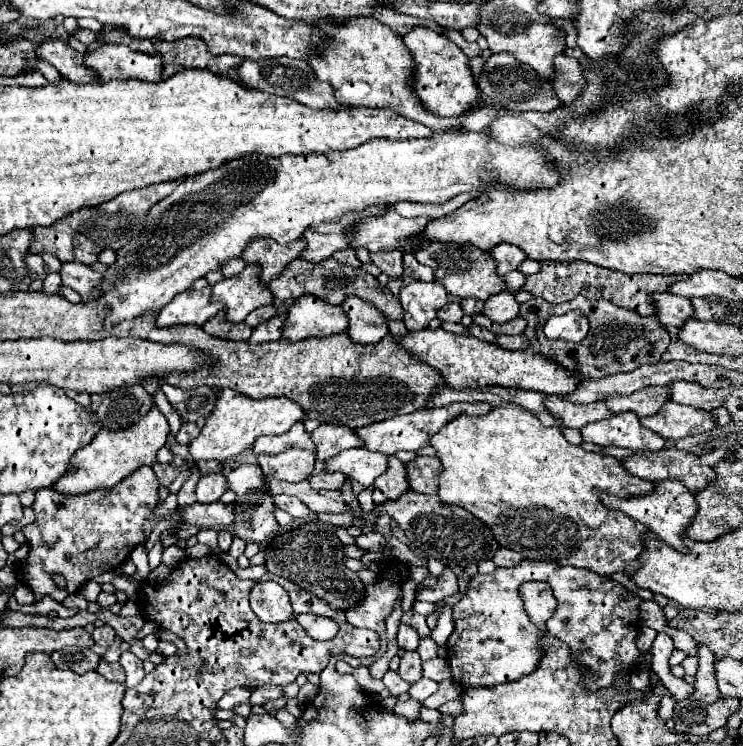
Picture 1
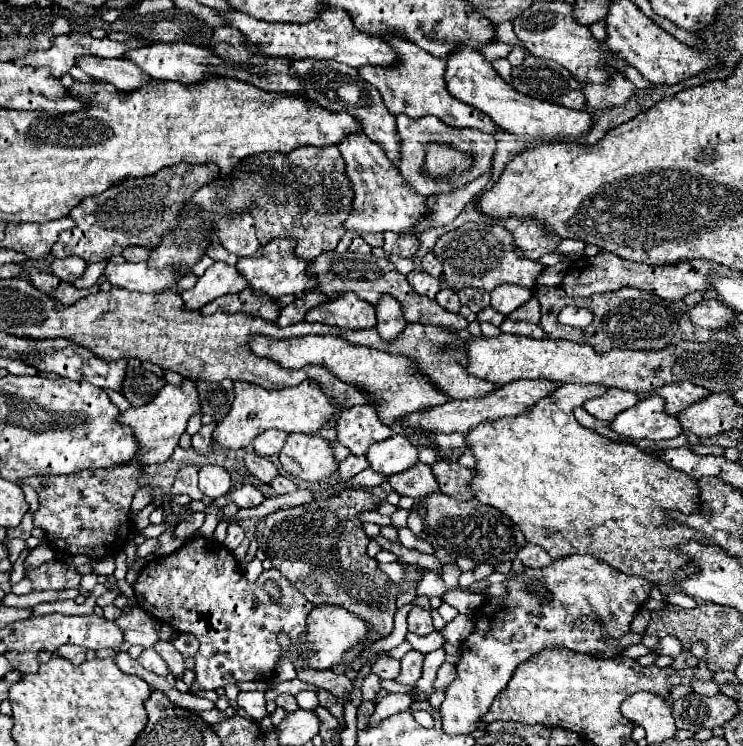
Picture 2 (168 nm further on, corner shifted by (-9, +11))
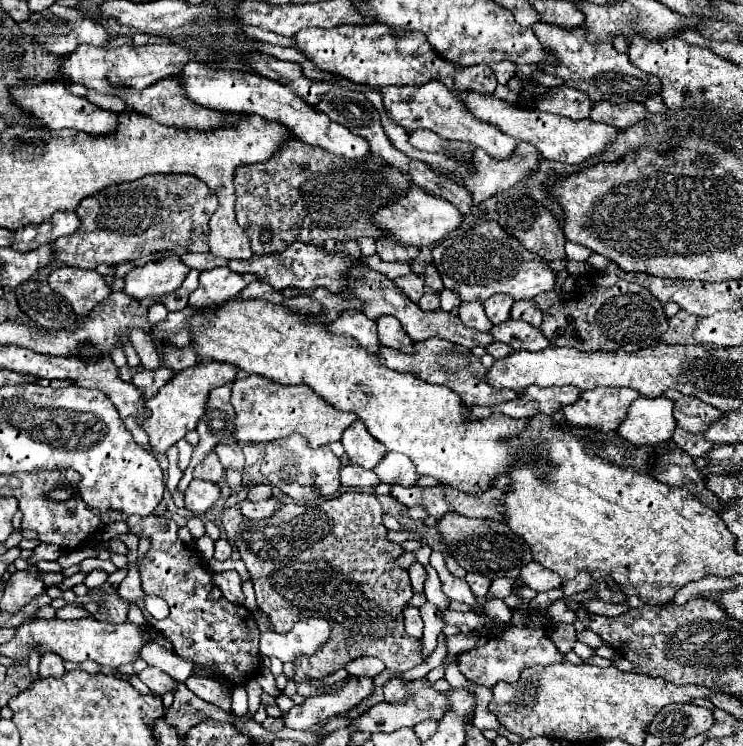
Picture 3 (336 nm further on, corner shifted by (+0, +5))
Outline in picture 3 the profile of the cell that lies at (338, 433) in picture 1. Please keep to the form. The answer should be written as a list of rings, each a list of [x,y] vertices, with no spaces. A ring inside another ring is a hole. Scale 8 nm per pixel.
[[[359,419],[347,427],[341,443],[349,455],[349,461],[365,469],[373,469],[379,463],[381,455],[387,453],[387,449],[365,429]]]

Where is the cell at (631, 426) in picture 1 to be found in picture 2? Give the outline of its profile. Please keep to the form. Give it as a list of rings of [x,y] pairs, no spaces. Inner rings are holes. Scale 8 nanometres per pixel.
[[[650,395],[638,401],[634,407],[618,413],[618,417],[610,423],[618,435],[630,439],[672,439],[682,433],[680,421],[664,411],[662,397]]]

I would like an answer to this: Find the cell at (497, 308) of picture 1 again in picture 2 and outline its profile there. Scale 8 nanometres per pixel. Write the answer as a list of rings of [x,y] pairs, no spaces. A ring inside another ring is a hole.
[[[502,285],[496,287],[490,293],[490,297],[492,297],[492,307],[496,311],[500,311],[502,315],[510,315],[514,309],[524,305],[532,297],[532,291],[518,285]]]

